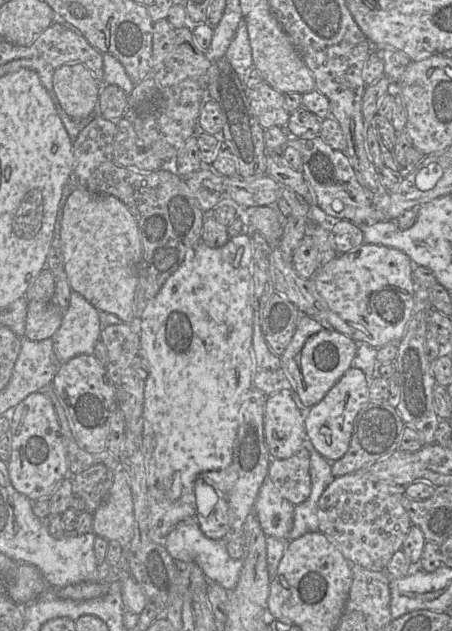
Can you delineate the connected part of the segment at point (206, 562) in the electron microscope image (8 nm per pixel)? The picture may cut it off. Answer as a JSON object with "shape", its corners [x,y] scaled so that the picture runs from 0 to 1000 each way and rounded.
{"shape":[[[431,819],[398,826],[363,856],[363,867],[394,894],[438,895],[462,921],[480,922],[500,935],[520,933],[542,883],[515,886],[507,881],[496,854],[471,856],[451,848]]]}

